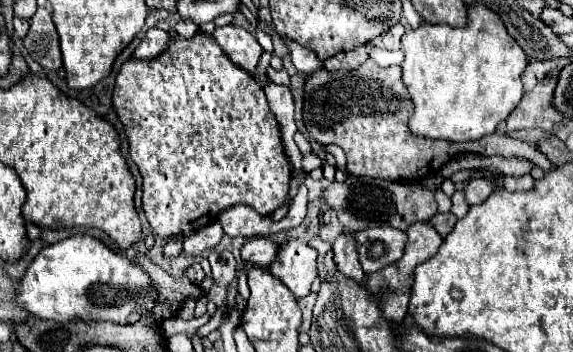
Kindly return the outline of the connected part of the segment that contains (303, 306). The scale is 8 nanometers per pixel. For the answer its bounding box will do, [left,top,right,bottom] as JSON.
[299,293,317,327]

